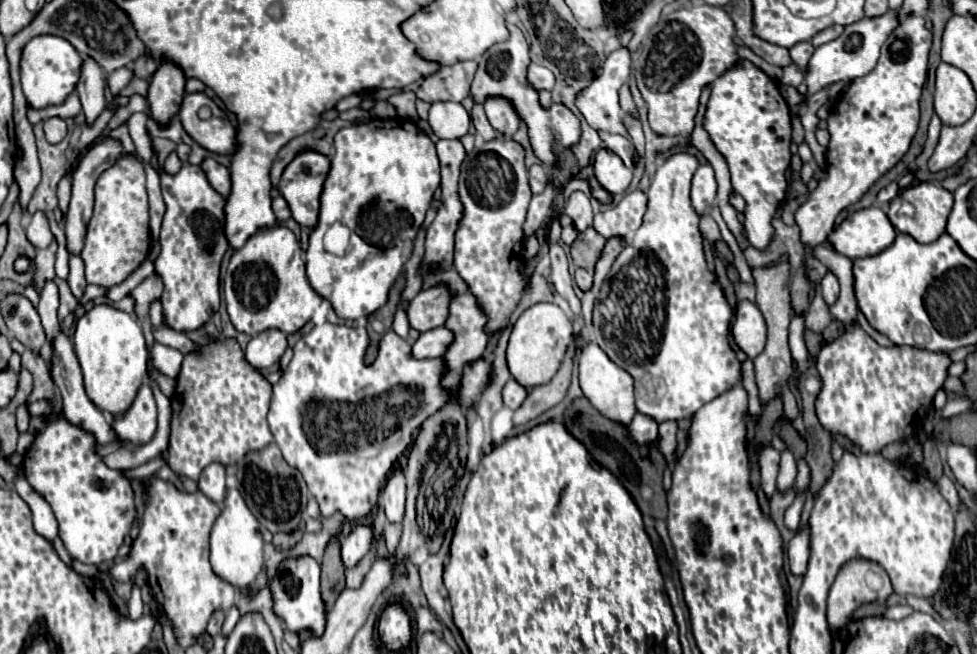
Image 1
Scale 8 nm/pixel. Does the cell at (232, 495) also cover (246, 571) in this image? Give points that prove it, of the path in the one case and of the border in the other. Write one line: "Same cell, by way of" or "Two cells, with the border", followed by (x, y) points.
Same cell, by way of (241, 565)

